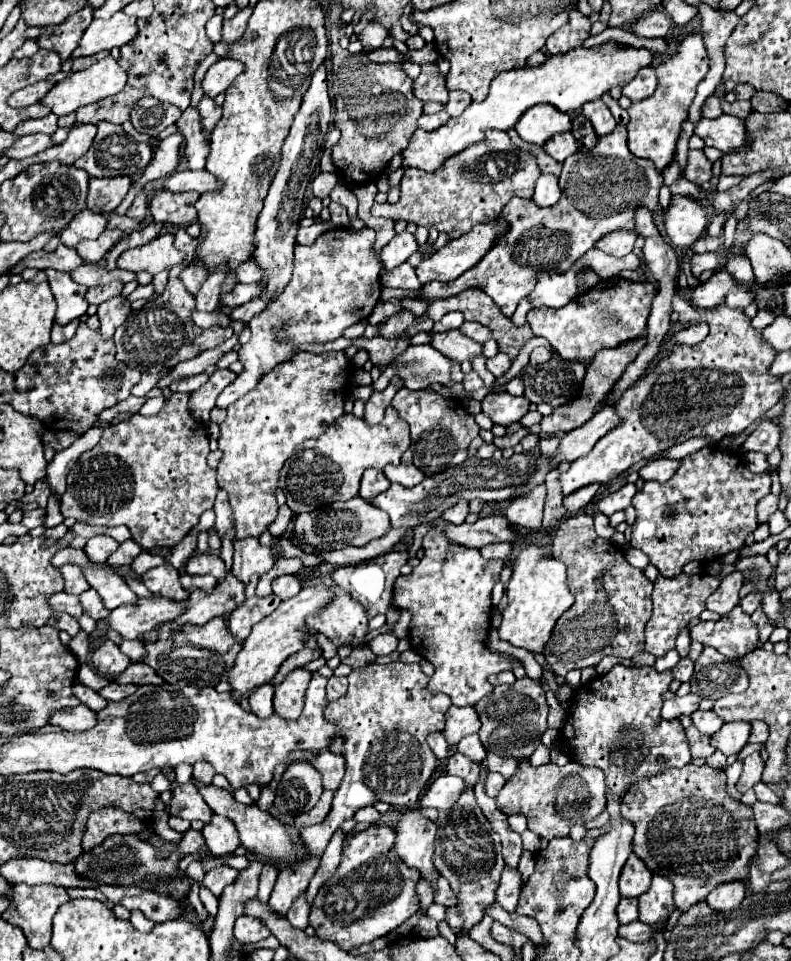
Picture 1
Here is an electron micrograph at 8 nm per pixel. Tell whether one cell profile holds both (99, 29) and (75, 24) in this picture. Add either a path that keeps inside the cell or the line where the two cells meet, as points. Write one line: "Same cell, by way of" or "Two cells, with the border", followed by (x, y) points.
Two cells, with the border (71, 57), (76, 47), (80, 44), (84, 31), (88, 29), (93, 19)

